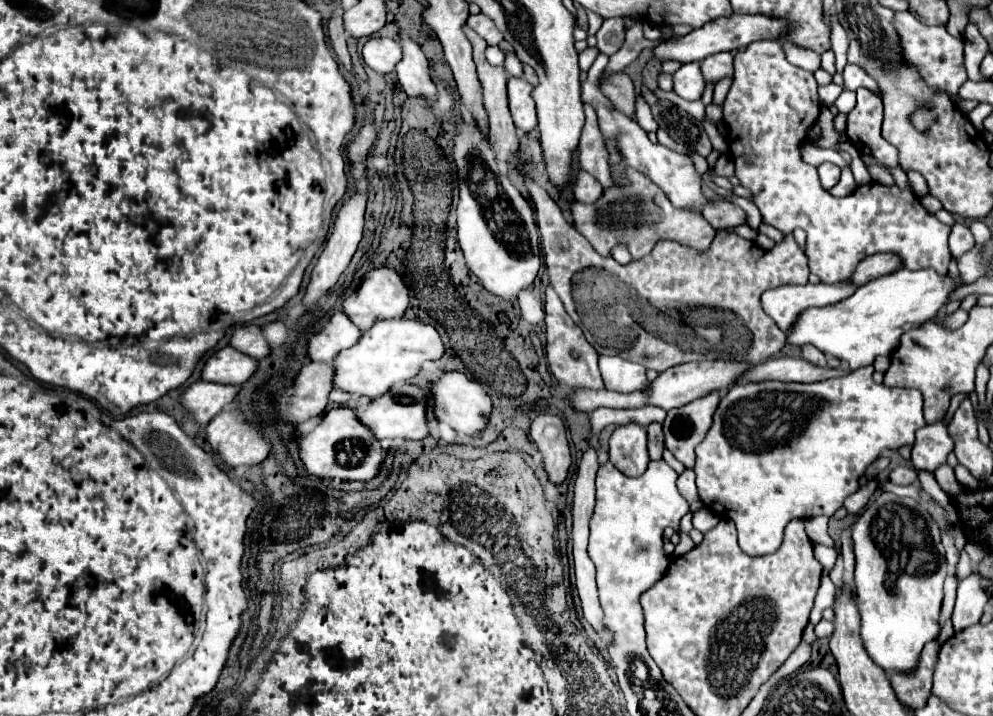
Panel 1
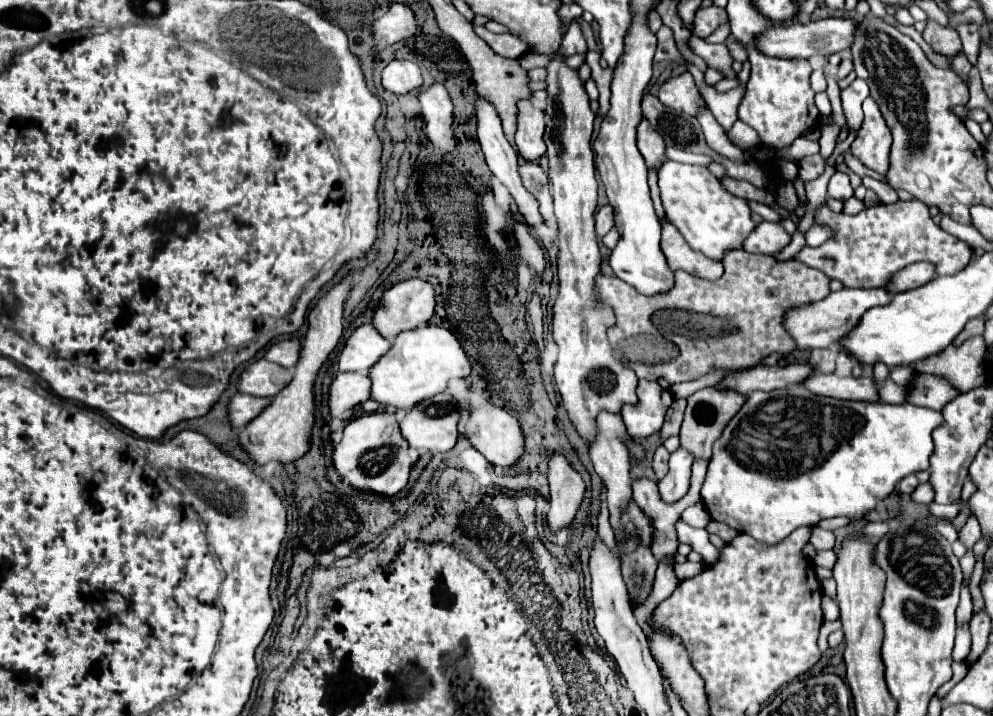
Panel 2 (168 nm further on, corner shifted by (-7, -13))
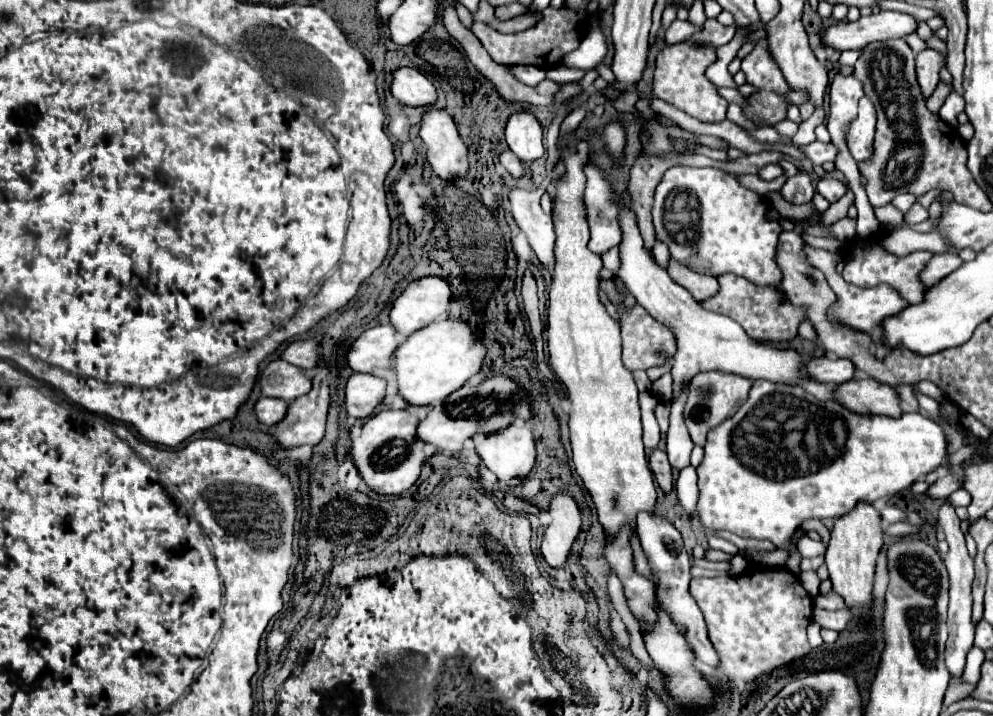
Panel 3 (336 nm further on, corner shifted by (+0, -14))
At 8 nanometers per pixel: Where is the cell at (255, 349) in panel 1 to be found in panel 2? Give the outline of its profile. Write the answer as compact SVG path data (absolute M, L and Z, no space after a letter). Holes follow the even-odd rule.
M282 339L272 343L266 351L264 351L264 359L278 363L284 369L292 369L296 365L298 359L298 351L300 351L300 343L292 341L292 339Z

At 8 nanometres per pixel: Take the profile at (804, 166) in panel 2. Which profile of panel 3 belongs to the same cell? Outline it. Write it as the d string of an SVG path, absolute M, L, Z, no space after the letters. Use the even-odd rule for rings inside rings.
M799 172L797 176L789 178L779 192L781 192L781 196L783 196L787 202L791 202L791 204L811 202L813 192L815 192L813 178L811 178L807 172Z

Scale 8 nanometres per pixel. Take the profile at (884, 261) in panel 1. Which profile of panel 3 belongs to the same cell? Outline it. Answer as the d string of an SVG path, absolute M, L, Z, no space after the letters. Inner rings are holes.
M941 252L931 258L931 262L925 266L925 272L921 272L921 280L929 286L935 286L939 280L955 272L963 260L959 258L957 252Z

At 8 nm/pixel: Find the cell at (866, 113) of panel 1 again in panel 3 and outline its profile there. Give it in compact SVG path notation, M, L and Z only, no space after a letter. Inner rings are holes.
M866 96L859 100L859 114L845 132L845 142L851 156L859 160L867 160L873 154L873 136L875 136L875 120L877 112L873 102Z

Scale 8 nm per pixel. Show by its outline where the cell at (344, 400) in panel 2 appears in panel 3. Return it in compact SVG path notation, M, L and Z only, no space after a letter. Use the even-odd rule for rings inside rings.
M353 374L347 382L347 412L353 418L369 418L385 398L385 380L373 374Z

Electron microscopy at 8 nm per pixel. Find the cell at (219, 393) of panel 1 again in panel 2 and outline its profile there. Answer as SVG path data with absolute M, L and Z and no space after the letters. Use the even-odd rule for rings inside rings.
M234 395L228 401L228 423L232 427L244 427L248 421L252 421L266 405L270 403L270 399L262 399L262 397L252 397L252 395Z

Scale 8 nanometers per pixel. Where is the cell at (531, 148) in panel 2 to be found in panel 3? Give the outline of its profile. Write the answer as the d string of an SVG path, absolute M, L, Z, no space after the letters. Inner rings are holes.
M517 112L509 118L505 140L511 152L523 162L531 164L545 154L543 132L537 118L529 112Z

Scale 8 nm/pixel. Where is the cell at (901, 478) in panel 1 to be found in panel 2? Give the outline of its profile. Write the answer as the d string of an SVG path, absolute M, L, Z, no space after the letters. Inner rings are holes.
M924 483L924 485L918 485L914 491L912 491L912 501L916 503L930 503L934 499L932 495L932 485L930 483Z

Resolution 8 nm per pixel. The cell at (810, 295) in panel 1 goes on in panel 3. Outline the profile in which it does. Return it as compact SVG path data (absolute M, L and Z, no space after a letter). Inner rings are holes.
M805 246L805 252L809 256L811 266L821 270L826 275L829 285L833 287L833 292L837 294L837 304L833 304L833 308L831 308L831 320L833 322L851 324L851 328L857 328L861 332L869 332L871 336L879 336L883 320L903 312L909 306L909 302L899 292L893 292L893 286L889 286L889 284L879 284L873 288L859 288L859 286L847 284L843 280L843 276L836 271L837 264L841 262L841 254L831 254L825 250L811 248L811 246Z

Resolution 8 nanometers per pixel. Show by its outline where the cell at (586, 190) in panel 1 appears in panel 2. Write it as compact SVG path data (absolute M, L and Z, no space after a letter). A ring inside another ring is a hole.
M598 209L594 217L596 217L596 235L604 237L608 233L608 229L614 225L612 209Z

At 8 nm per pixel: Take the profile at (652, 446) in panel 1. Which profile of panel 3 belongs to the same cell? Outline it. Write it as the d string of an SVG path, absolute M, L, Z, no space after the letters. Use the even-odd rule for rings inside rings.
M653 450L649 456L649 466L651 472L659 484L659 488L669 494L673 490L673 472L671 472L671 464L667 460L667 454L661 450Z

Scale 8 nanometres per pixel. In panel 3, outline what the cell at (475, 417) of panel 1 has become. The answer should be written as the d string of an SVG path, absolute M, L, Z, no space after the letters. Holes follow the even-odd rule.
M511 424L509 428L493 434L493 436L475 436L473 438L477 454L481 456L481 460L485 462L485 466L489 470L493 470L497 474L497 478L505 484L505 486L519 486L527 474L531 472L531 468L535 466L535 458L537 458L537 450L535 450L535 436L531 434L531 430L523 424Z

